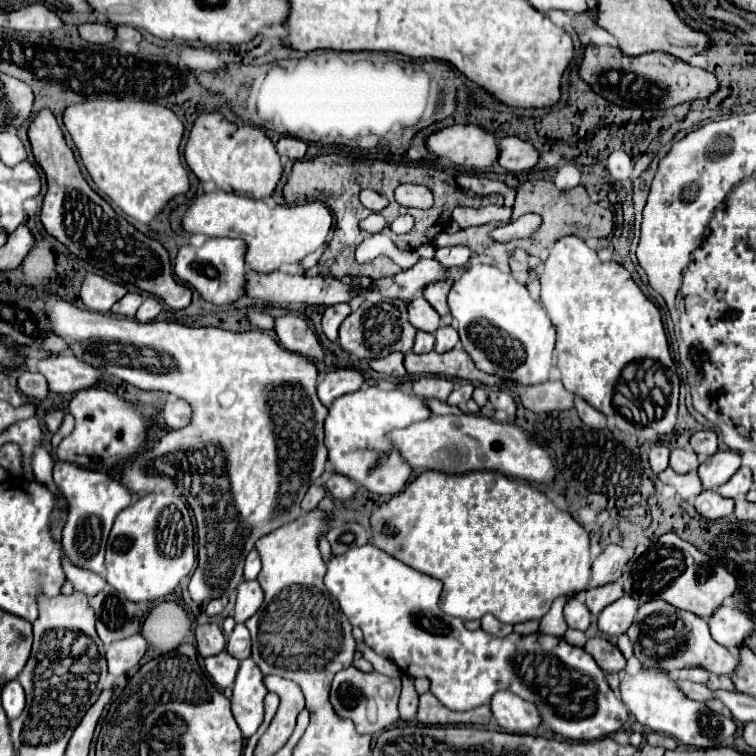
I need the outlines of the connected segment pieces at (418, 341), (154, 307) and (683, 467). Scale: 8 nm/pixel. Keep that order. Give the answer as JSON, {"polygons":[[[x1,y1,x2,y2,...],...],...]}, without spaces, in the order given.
{"polygons":[[[417,332,415,336,415,346,413,346,413,352,415,354,423,354,423,352,431,352,433,350,433,344,435,344,435,336,429,334,429,332]],[[149,296,149,298,139,306,135,318,137,318,139,322,151,322,153,318,157,318,159,312,161,312,161,302,159,302,159,298]],[[673,450,671,452,671,468,677,474,687,474,687,472,695,472,699,468,699,456,693,450]]]}

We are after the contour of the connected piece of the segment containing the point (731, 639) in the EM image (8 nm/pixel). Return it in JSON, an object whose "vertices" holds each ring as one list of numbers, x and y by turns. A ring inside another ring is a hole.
{"vertices":[[733,606,719,608,719,612,715,612,715,616,709,620,709,628,715,642,729,650,741,648,745,640,755,632,753,620]]}

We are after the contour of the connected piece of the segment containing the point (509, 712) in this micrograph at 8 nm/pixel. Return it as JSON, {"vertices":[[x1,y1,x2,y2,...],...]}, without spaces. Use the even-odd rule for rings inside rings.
{"vertices":[[503,690,497,692,491,700,491,712,497,720,497,724,505,732,515,734,529,734,531,730,537,730,543,726,543,718,535,704,521,700,519,696]]}

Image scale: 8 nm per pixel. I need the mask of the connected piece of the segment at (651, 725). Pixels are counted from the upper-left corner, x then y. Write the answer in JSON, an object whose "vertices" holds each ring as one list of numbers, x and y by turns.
{"vertices":[[643,668,635,676,627,674,619,686,619,694,625,706,629,708,629,712,643,726,647,726,653,732,661,732,671,738,677,738,687,746,695,746,695,748,721,746,737,732,737,724,733,718,725,718,717,712,711,712,703,702,687,700,679,692,679,688,675,688,673,678,657,668]]}

